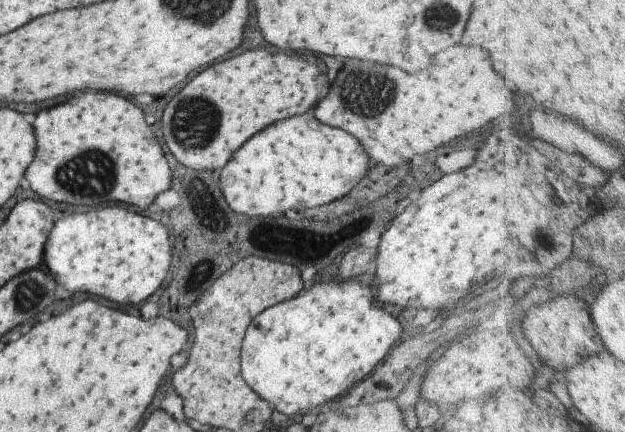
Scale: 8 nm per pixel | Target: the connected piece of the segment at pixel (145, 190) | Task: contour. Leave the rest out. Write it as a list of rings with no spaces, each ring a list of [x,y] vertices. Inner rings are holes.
[[[83,92],[71,96],[67,102],[41,110],[33,120],[33,134],[37,140],[35,158],[25,170],[25,180],[33,194],[53,202],[73,206],[95,206],[105,202],[121,202],[145,210],[153,198],[169,186],[171,174],[167,162],[157,146],[155,136],[143,122],[143,114],[131,102],[109,92]]]

